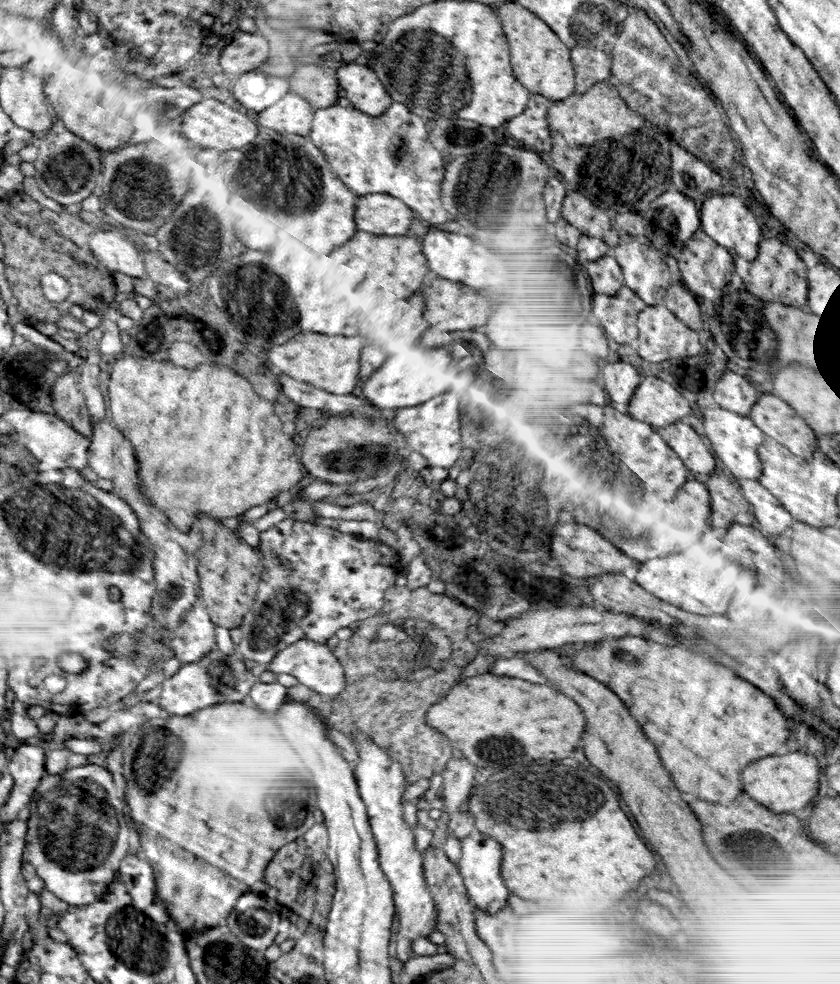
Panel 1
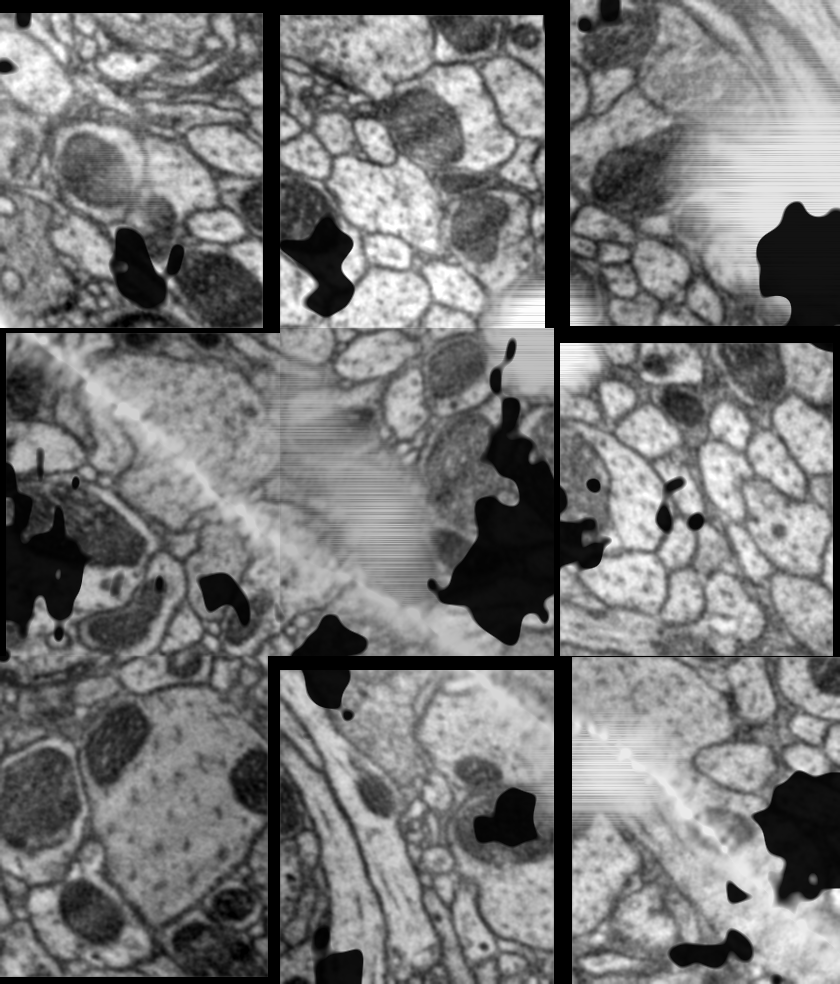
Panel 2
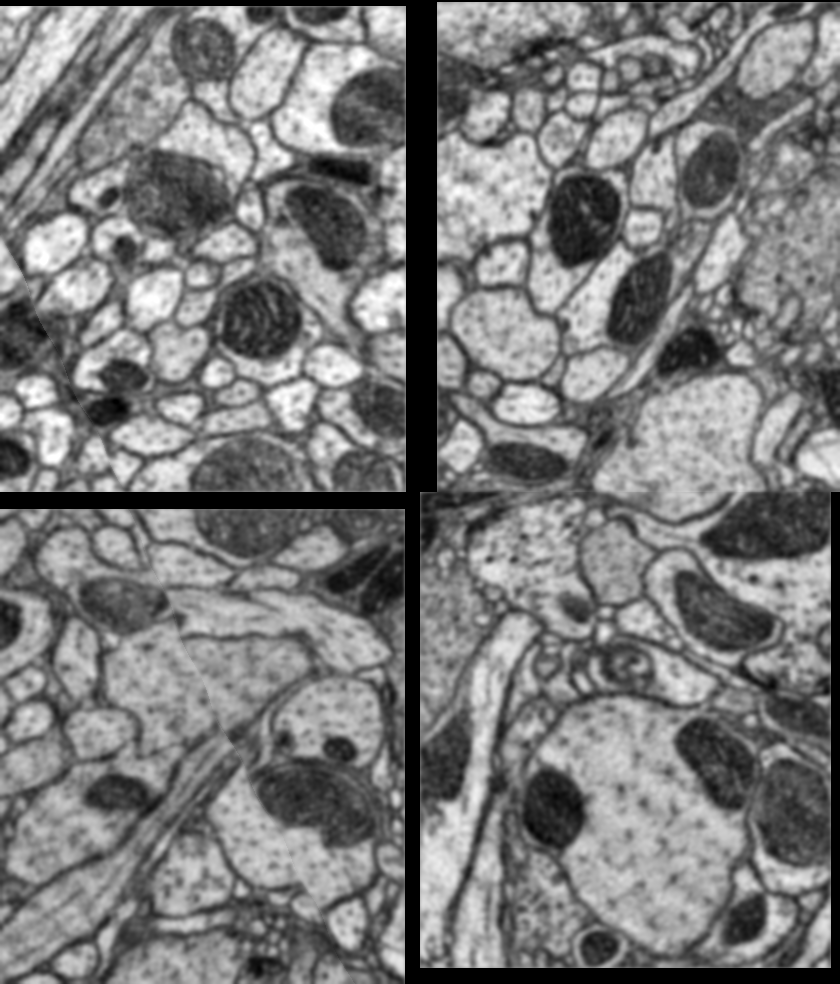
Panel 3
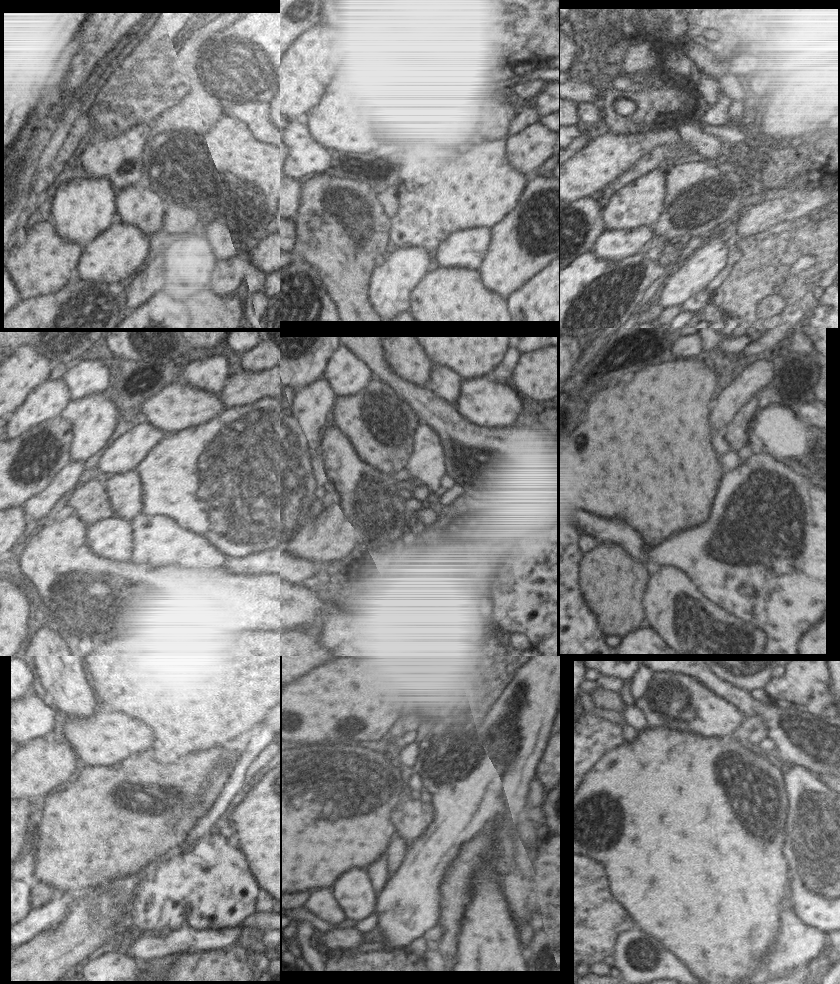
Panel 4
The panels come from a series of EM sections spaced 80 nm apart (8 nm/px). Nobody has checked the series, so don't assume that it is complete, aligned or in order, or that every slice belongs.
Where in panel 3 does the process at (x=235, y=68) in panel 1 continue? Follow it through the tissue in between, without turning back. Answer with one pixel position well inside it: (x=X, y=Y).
(x=583, y=76)

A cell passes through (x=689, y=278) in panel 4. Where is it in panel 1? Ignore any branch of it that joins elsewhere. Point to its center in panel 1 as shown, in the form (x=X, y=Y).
(x=118, y=252)

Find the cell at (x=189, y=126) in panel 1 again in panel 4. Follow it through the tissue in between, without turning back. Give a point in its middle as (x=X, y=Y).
(x=604, y=158)

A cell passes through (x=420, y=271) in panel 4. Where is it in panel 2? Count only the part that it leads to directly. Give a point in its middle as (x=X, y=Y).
(x=453, y=286)

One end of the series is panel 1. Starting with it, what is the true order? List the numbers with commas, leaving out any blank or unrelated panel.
1, 2, 3, 4

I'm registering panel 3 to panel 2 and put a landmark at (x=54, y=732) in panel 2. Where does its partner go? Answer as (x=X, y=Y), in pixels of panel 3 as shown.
(x=783, y=743)

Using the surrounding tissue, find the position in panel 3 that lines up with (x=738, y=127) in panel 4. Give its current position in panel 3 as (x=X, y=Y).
(x=722, y=82)

